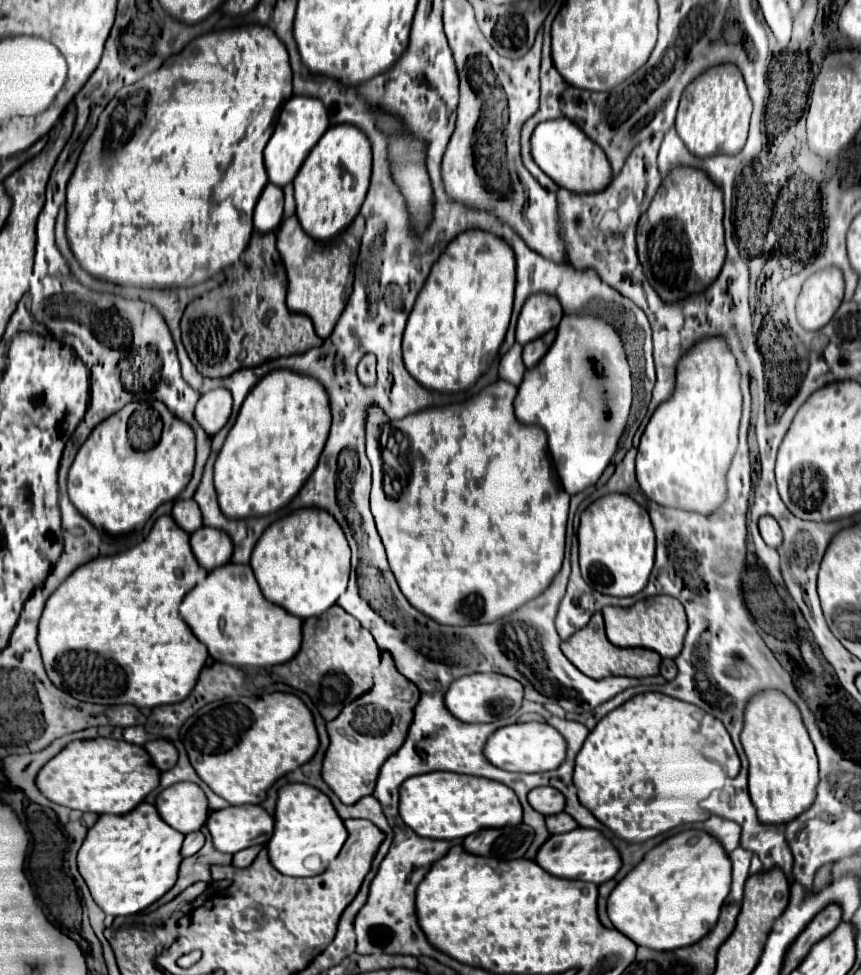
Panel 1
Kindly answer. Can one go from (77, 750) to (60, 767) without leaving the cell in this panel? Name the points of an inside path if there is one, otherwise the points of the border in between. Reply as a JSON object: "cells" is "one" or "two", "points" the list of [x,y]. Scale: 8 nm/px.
{"cells":"one","points":[[67,758]]}

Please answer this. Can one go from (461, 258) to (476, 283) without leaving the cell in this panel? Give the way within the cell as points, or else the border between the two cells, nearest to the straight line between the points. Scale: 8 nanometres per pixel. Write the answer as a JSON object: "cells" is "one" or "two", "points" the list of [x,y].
{"cells":"one","points":[[469,291]]}

